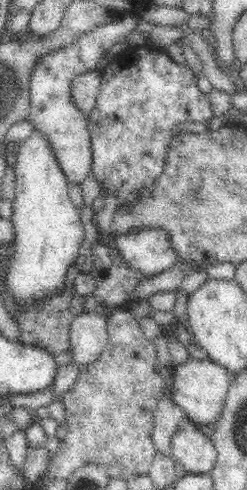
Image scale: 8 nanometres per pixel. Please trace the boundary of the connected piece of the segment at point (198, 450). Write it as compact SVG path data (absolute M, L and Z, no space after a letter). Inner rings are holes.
M189 420L179 423L171 438L171 454L186 473L207 474L215 464L216 450L212 439Z

